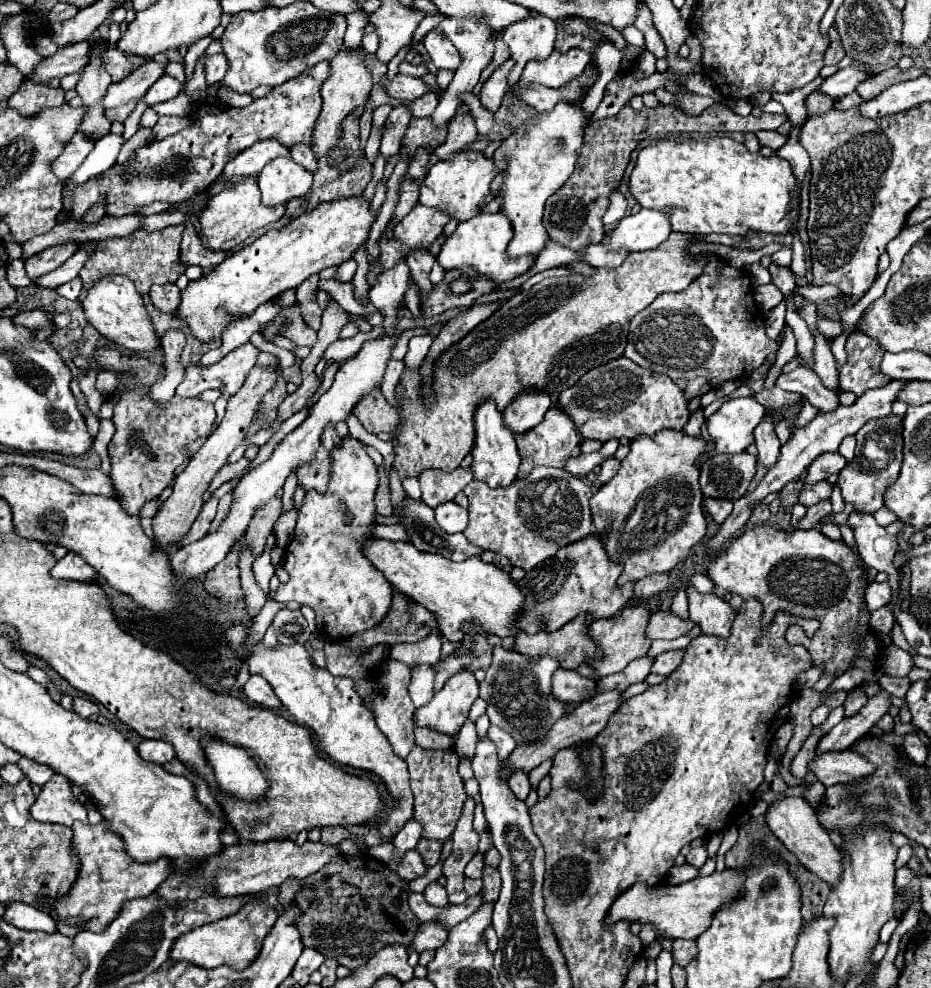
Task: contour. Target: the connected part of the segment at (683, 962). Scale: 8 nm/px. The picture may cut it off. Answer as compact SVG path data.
M673 940L671 954L673 954L675 964L679 964L679 966L685 968L695 958L697 944L695 944L695 940Z

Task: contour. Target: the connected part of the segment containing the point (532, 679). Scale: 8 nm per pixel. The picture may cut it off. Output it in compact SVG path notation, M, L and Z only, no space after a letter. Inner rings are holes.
M495 646L493 662L487 668L485 680L481 682L481 698L489 704L487 716L491 724L497 724L501 730L509 732L517 744L533 744L543 740L553 722L569 714L567 702L561 702L551 694L551 680L559 668L559 658L543 656L533 662L523 654Z

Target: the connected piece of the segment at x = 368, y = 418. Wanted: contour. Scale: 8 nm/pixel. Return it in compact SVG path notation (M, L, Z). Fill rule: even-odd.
M373 390L373 394L361 398L357 408L353 408L353 414L371 434L393 432L395 426L399 426L399 412L385 400L381 390Z

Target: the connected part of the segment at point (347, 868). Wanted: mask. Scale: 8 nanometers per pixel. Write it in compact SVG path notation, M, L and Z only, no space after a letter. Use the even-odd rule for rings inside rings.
M369 854L361 856L337 856L329 866L303 880L287 880L279 888L279 902L289 910L299 888L307 884L315 890L313 906L297 920L297 928L303 938L303 946L315 948L327 958L337 958L339 964L355 970L363 966L373 954L385 946L401 944L411 946L417 932L417 916L407 906L409 884L391 872L387 864L375 860Z

